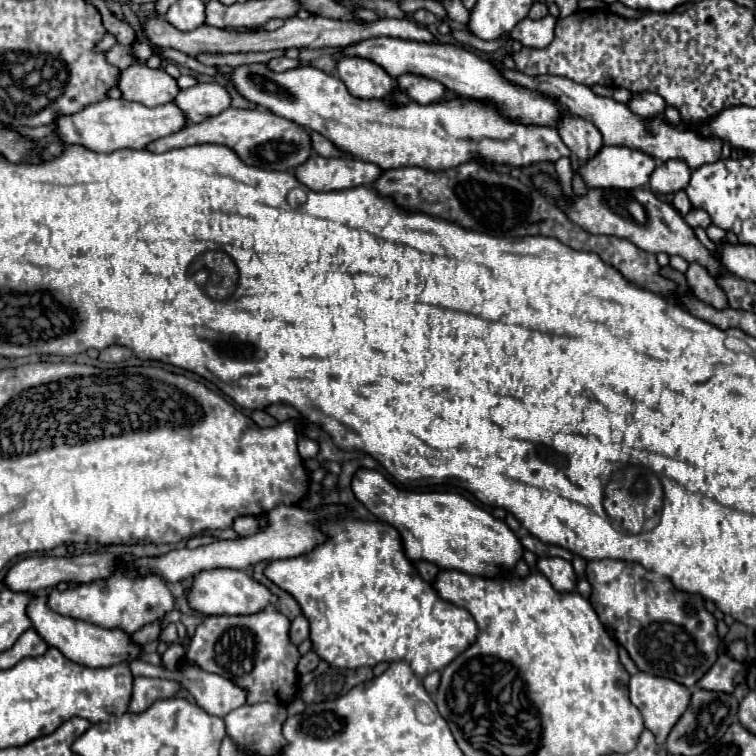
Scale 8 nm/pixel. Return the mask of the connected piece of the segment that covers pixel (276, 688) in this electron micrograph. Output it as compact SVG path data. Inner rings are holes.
M268 606L248 616L208 616L196 628L186 658L206 672L232 680L246 690L246 704L274 702L288 706L298 694L298 646L288 636L290 620Z

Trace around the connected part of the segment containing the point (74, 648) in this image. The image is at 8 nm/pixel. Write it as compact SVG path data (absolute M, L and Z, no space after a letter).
M32 596L28 606L26 606L26 614L32 620L32 626L36 628L36 632L48 642L48 646L58 648L66 658L82 664L82 666L90 666L90 668L104 668L104 666L112 666L118 664L126 658L136 658L140 654L140 648L136 644L130 642L130 636L118 628L114 630L106 630L106 628L98 628L94 624L88 624L84 620L76 620L70 616L62 616L54 610L48 608L48 598L46 596Z

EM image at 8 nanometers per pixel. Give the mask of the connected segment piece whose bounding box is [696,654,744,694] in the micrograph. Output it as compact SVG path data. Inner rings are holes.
M722 654L718 656L718 660L714 662L714 666L710 668L710 672L706 672L706 676L702 676L698 680L698 688L704 690L712 690L712 692L726 692L732 694L734 692L734 676L736 672L740 672L744 666L736 660L732 660L730 656Z

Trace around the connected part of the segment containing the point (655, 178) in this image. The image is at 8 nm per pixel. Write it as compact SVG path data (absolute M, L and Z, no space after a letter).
M666 160L660 164L650 178L650 190L654 194L670 194L686 188L690 182L690 168L682 164L682 160Z

